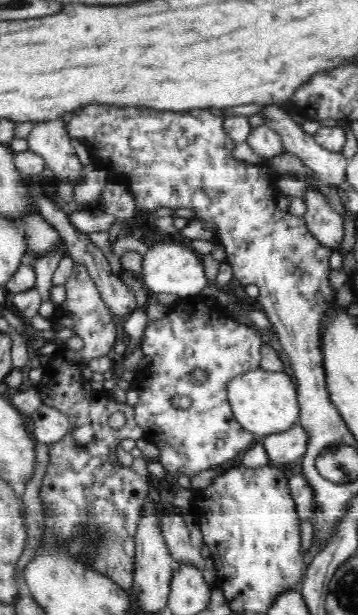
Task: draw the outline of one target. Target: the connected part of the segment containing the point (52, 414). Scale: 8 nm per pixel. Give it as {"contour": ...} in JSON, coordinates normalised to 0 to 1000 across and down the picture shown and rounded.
{"contour":[[[117,657],[84,676],[101,717],[145,722],[193,704],[193,683],[162,665]]]}

